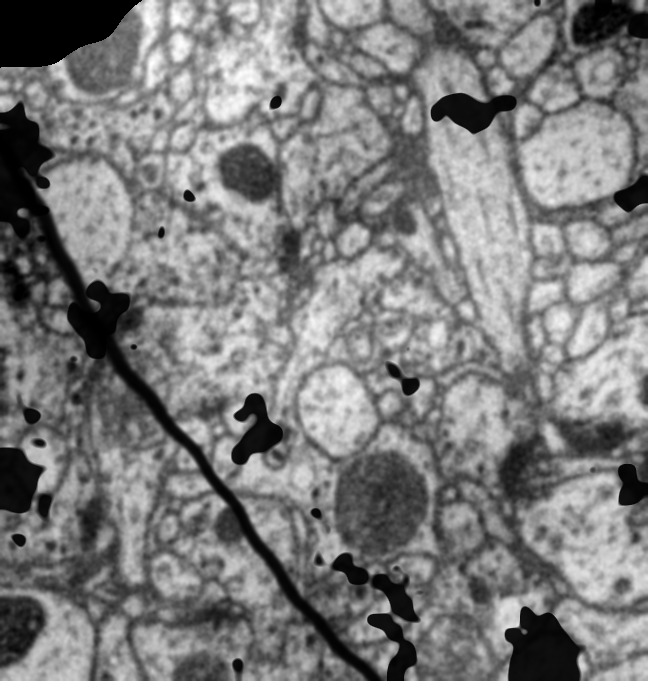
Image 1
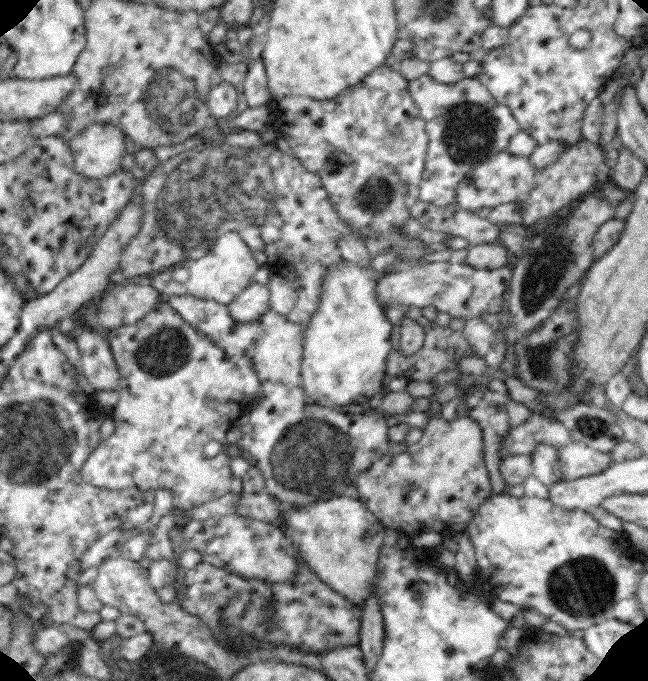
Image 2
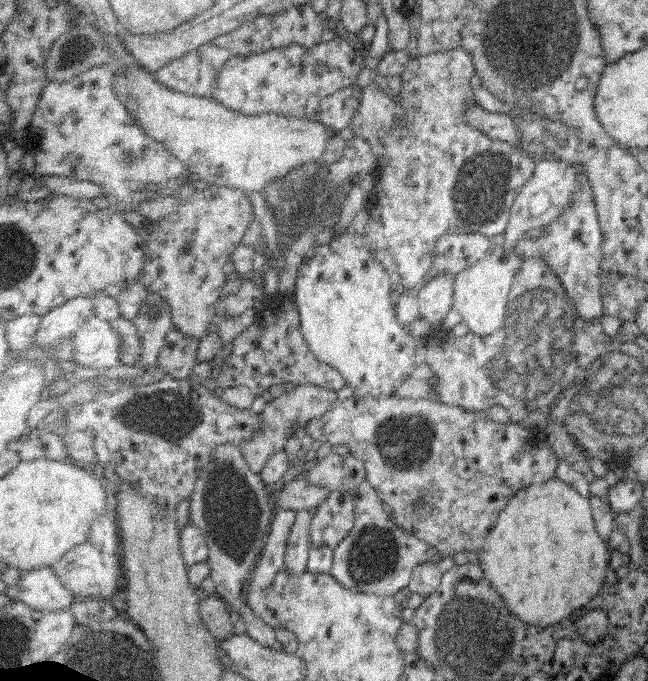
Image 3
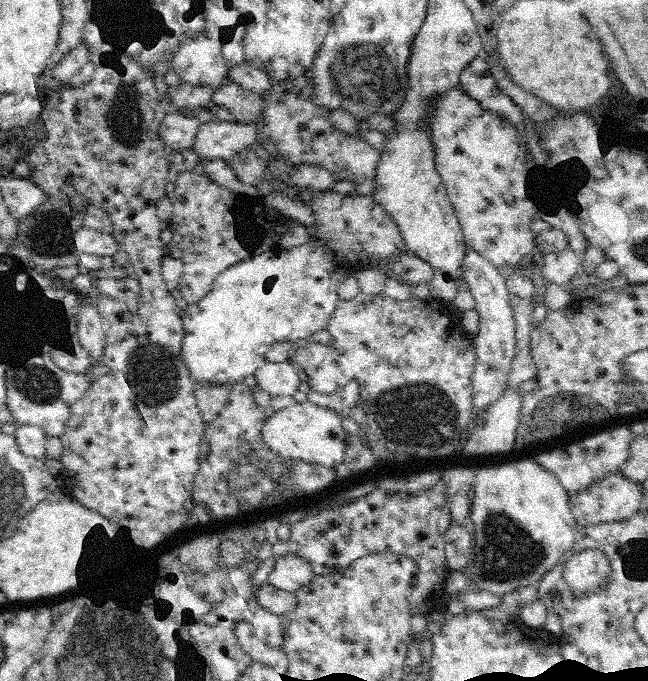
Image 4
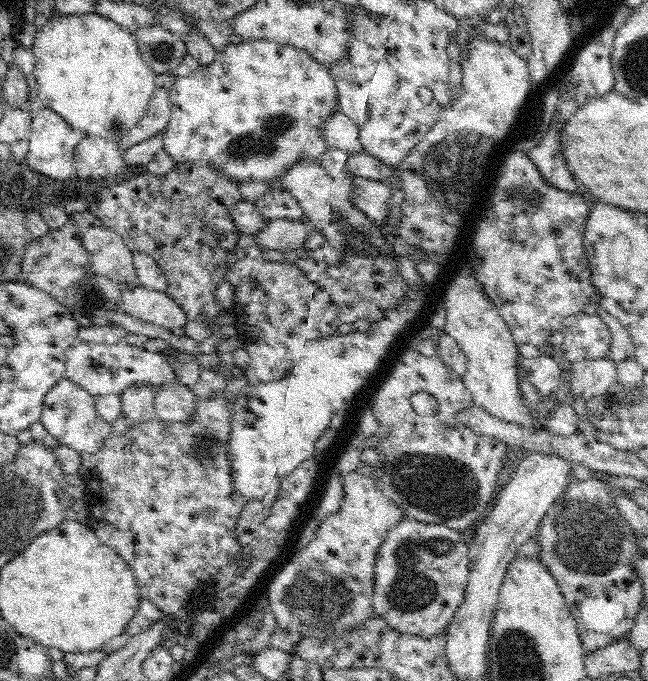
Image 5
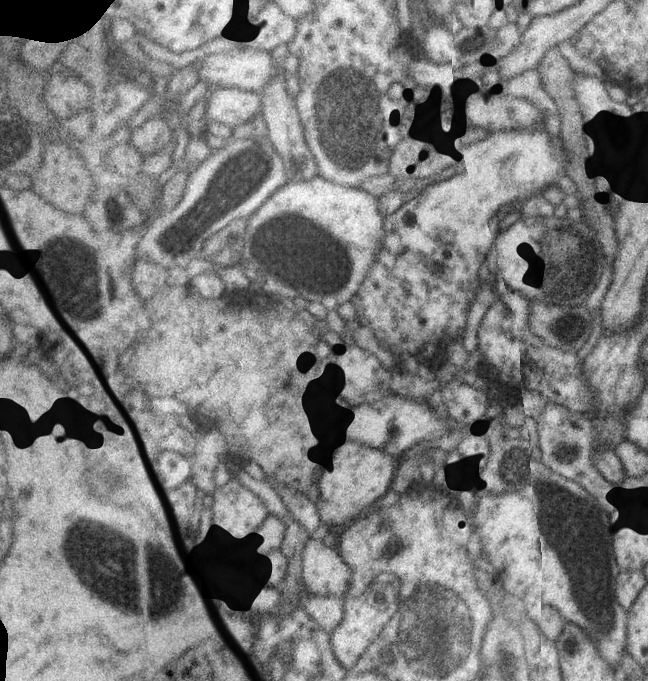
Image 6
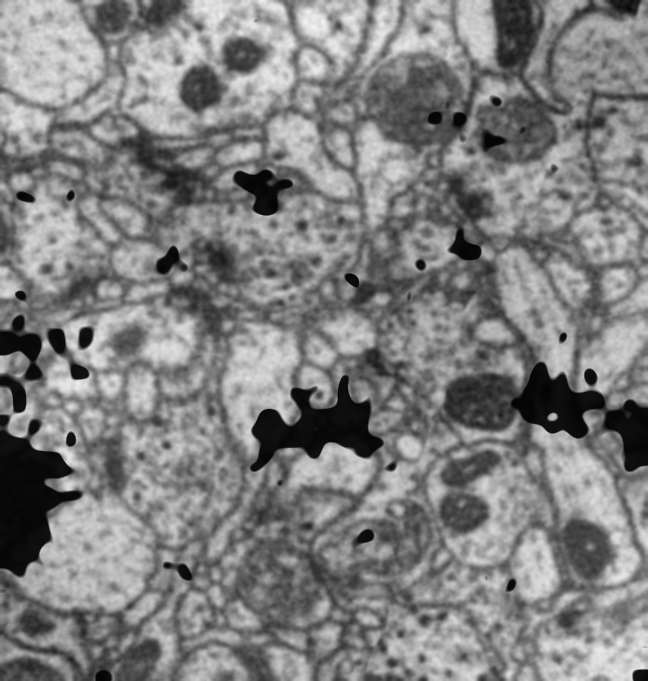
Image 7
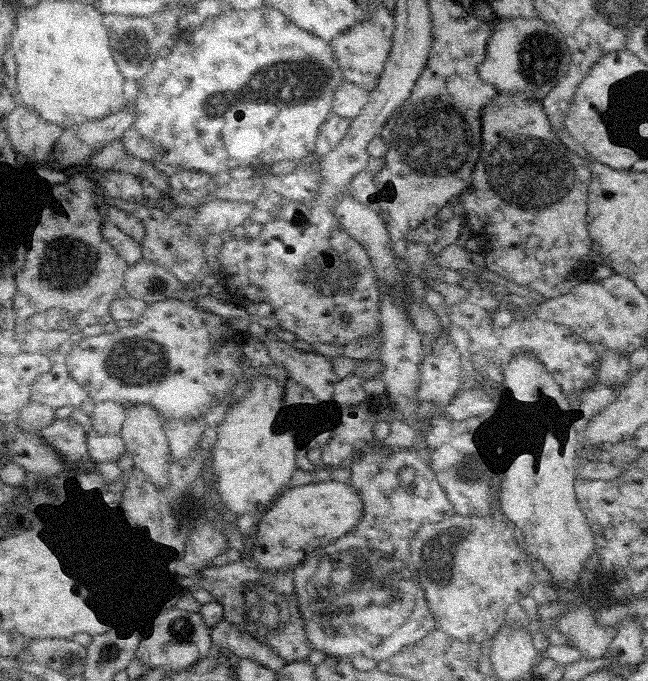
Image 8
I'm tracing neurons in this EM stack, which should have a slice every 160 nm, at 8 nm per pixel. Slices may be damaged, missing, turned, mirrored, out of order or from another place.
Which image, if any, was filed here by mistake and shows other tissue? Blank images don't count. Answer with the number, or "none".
6

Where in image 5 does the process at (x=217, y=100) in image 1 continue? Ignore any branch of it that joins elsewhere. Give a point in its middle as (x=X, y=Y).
(x=8, y=401)

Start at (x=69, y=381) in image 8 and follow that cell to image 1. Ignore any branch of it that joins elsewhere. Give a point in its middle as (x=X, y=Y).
(x=230, y=174)

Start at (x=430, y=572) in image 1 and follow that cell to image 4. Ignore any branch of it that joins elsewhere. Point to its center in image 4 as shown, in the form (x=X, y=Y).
(x=495, y=343)

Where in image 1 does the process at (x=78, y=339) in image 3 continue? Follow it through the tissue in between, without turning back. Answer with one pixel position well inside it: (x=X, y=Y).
(x=585, y=281)

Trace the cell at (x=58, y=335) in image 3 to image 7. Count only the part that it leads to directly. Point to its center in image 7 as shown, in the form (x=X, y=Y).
(x=314, y=65)

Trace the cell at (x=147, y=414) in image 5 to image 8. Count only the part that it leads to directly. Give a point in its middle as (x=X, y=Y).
(x=146, y=440)

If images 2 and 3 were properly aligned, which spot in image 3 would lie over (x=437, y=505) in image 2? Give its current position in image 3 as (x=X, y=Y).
(x=170, y=234)

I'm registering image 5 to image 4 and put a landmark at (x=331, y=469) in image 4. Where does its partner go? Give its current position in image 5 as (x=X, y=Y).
(x=336, y=520)

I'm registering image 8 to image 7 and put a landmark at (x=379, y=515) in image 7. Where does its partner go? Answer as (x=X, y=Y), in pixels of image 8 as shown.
(x=375, y=554)

